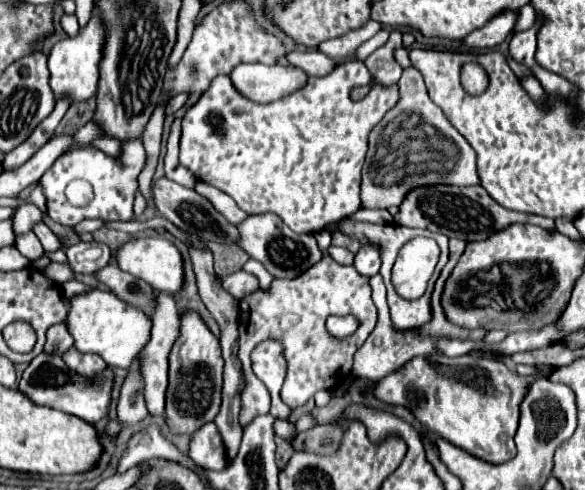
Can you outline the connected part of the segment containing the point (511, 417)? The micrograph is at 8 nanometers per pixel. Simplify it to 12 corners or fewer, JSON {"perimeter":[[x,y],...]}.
{"perimeter":[[474,355],[414,357],[376,385],[488,463],[516,455],[536,377]]}

